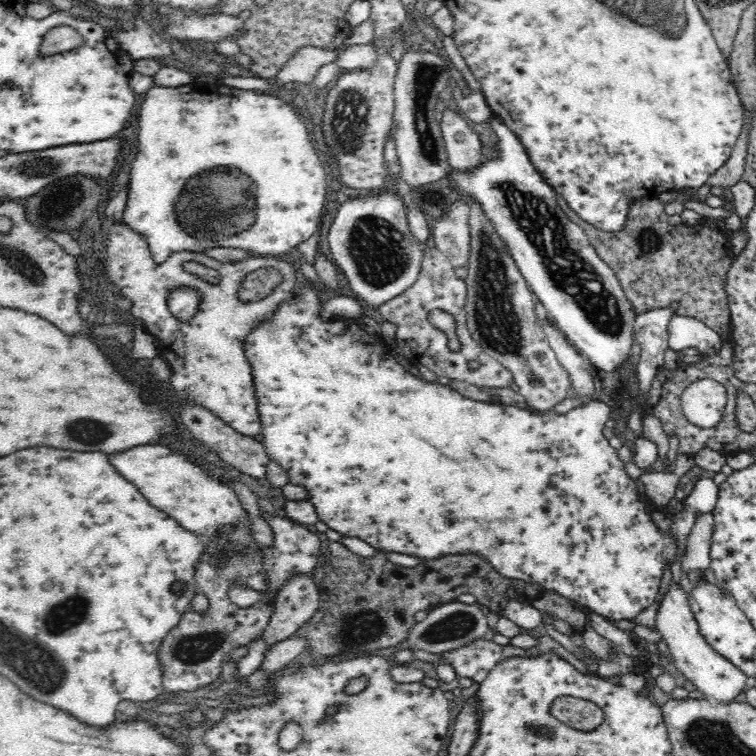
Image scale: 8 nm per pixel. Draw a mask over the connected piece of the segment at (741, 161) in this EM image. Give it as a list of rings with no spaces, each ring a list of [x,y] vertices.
[[[746,123],[746,126],[743,126],[742,136],[737,141],[737,144],[733,146],[728,160],[714,174],[708,176],[707,183],[710,186],[721,186],[724,189],[741,180],[742,172],[744,172],[746,146],[748,146],[747,139],[750,128],[750,123]]]

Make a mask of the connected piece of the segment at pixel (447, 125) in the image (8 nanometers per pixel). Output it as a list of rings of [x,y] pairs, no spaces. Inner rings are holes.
[[[446,109],[439,122],[440,129],[445,143],[446,154],[448,155],[449,165],[456,170],[472,170],[482,162],[482,142],[480,136],[467,123],[462,114]]]

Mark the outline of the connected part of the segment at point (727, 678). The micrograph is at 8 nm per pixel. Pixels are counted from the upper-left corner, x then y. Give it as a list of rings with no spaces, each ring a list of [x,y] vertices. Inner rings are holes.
[[[673,578],[658,603],[660,604],[657,609],[655,626],[662,634],[663,639],[666,640],[673,657],[672,663],[676,665],[676,668],[688,680],[692,680],[694,686],[712,703],[725,702],[728,704],[738,694],[742,694],[742,691],[749,686],[750,678],[728,659],[716,653],[706,643],[706,639],[698,633],[698,623],[696,623],[694,614],[691,612],[688,596]]]

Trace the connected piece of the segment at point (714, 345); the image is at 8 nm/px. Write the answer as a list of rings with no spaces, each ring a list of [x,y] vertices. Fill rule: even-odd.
[[[674,314],[668,322],[669,347],[676,352],[685,348],[697,348],[701,353],[716,354],[724,338],[708,325],[692,316]]]

